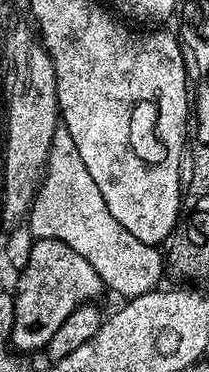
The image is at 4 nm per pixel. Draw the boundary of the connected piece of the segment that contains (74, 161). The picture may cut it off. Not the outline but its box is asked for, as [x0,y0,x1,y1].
[26,125,164,300]

